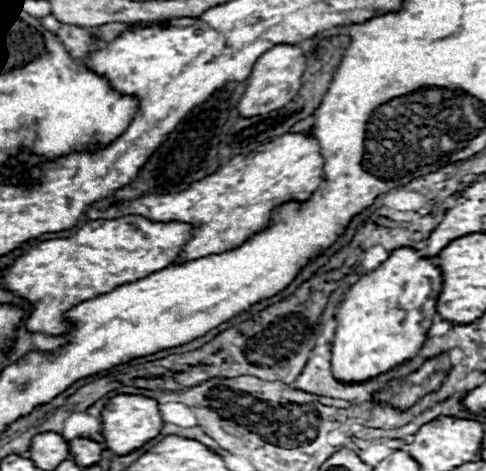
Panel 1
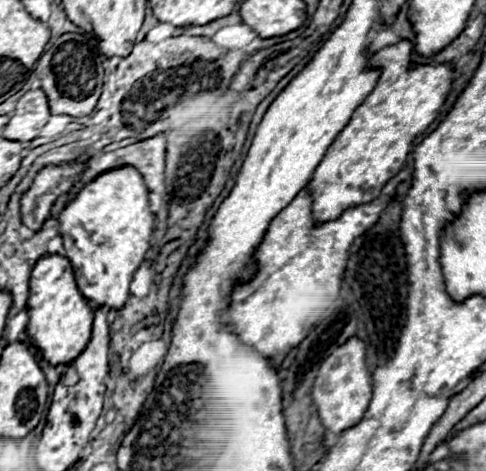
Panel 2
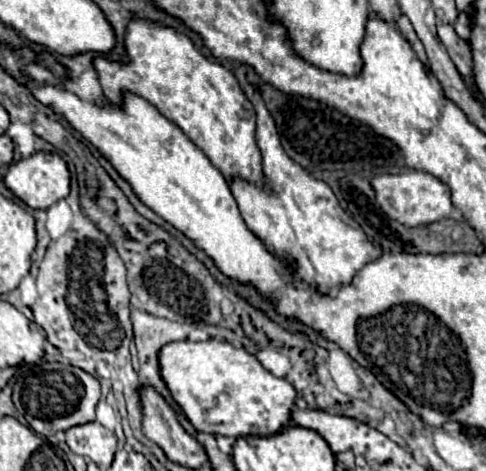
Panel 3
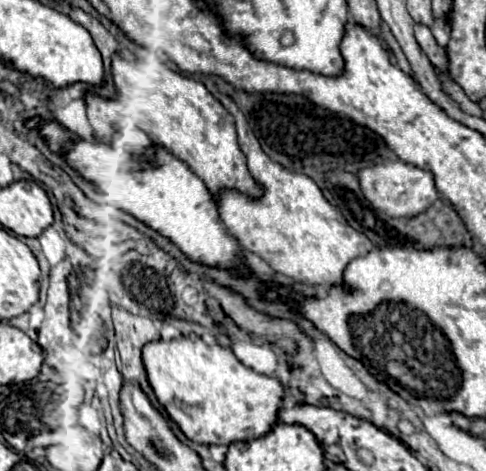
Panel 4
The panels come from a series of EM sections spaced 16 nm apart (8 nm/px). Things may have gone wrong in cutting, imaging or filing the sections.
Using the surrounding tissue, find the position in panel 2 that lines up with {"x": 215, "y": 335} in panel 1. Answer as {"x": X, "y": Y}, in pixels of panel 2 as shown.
{"x": 247, "y": 133}

